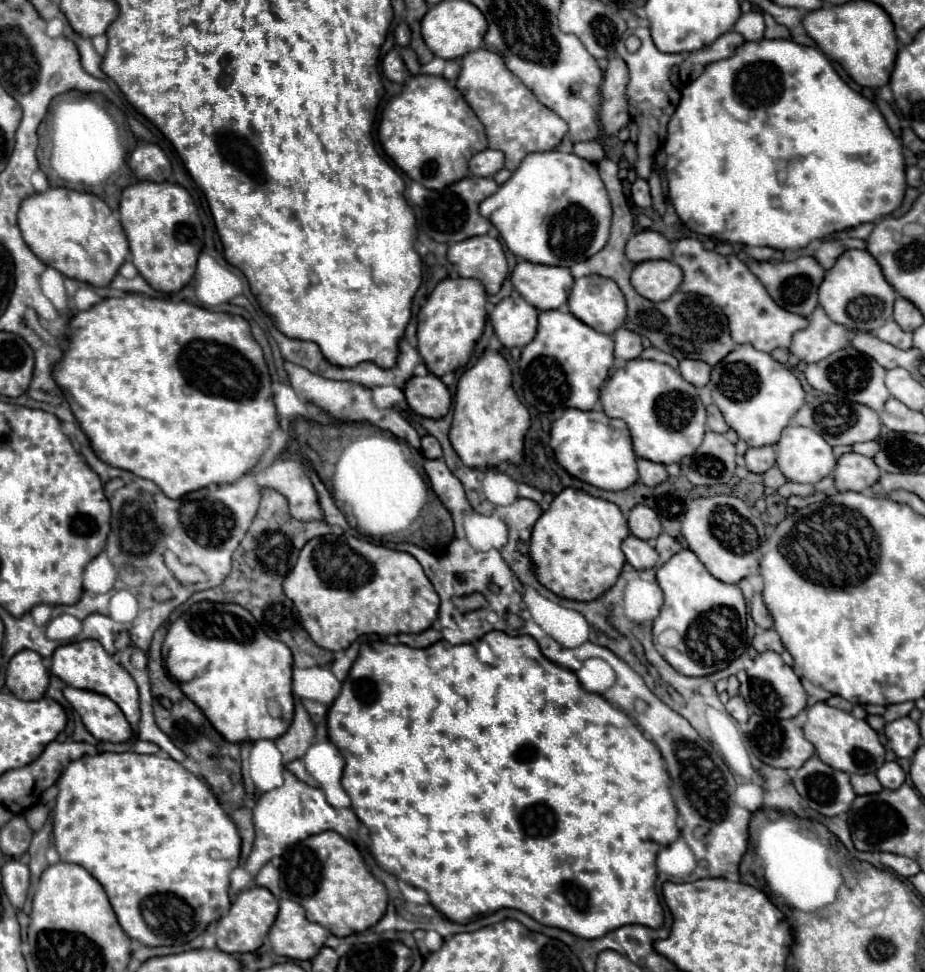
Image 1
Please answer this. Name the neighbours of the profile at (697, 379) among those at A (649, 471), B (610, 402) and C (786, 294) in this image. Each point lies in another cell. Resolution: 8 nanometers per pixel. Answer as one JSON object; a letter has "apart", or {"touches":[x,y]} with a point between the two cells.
{"A":"apart","B":{"touches":[686,379]},"C":"apart"}

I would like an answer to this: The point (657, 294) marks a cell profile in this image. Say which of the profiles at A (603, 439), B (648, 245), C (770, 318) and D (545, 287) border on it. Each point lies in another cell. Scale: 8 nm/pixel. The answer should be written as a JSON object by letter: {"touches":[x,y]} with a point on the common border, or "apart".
{"A":"apart","B":{"touches":[653,259]},"C":{"touches":[682,273]},"D":"apart"}

